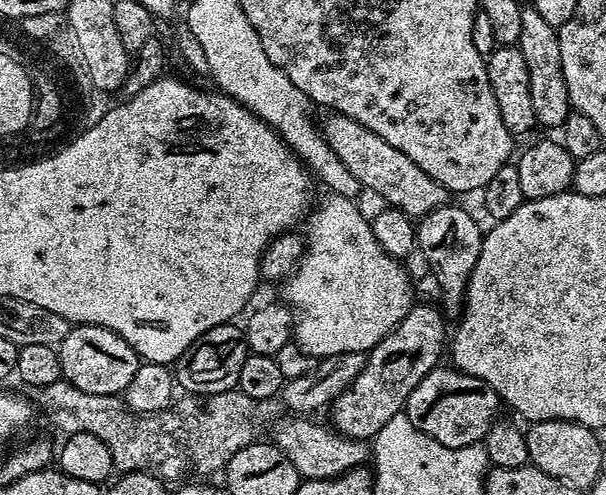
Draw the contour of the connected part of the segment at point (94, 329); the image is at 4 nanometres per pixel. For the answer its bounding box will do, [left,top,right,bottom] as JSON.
[57,325,141,395]

